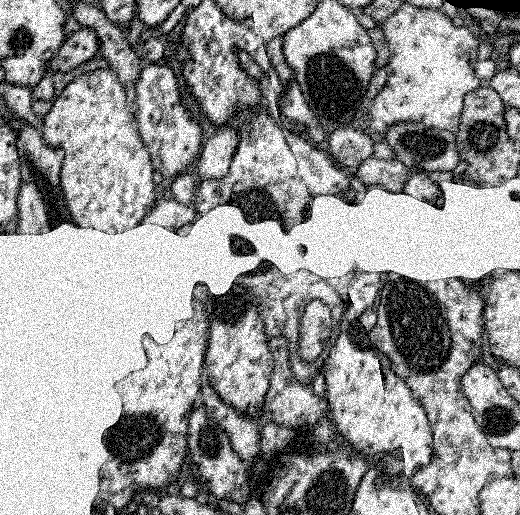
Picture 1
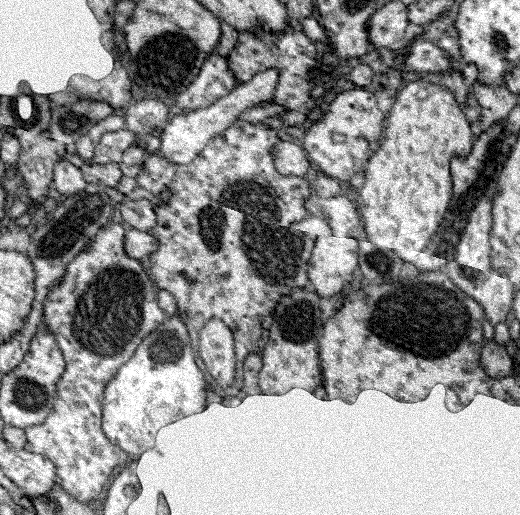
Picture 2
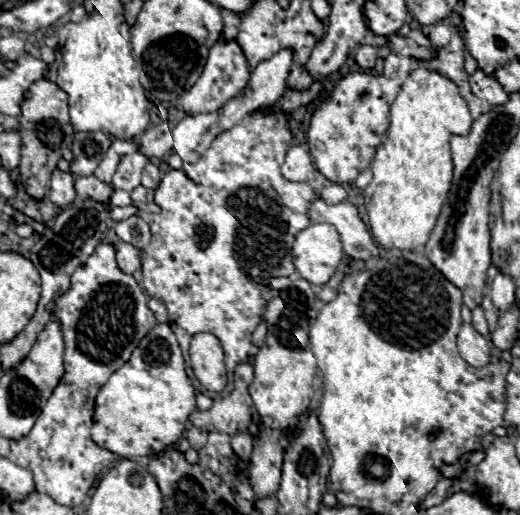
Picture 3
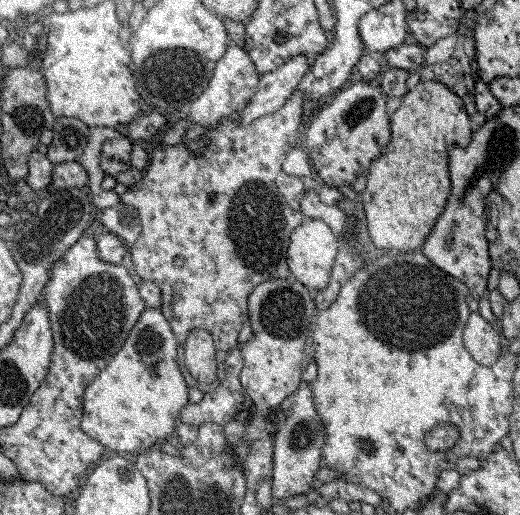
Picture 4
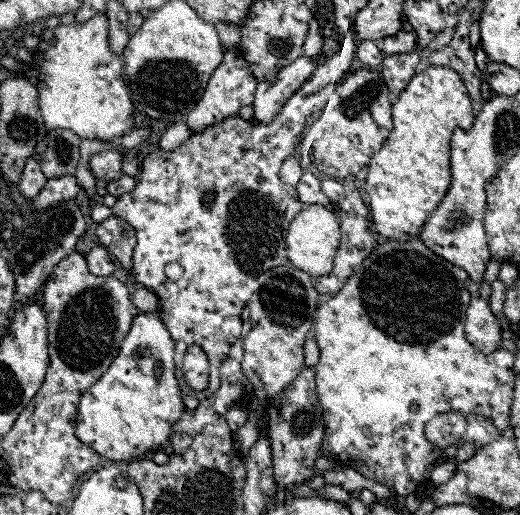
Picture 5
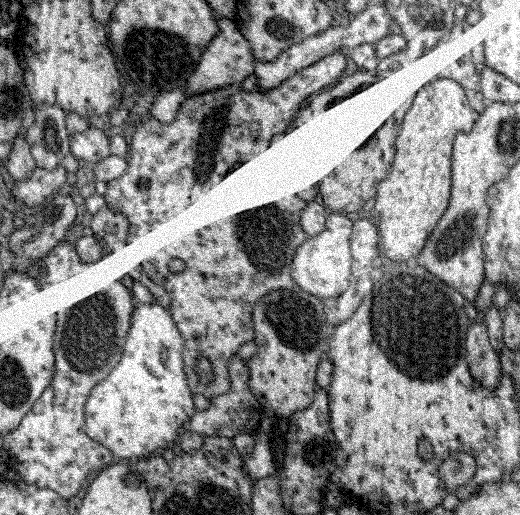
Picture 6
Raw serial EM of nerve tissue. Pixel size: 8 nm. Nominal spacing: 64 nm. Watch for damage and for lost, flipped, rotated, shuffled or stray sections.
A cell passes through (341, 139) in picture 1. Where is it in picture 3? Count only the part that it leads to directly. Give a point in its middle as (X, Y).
(158, 142)

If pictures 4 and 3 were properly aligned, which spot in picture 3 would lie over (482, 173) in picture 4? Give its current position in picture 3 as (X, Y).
(482, 155)

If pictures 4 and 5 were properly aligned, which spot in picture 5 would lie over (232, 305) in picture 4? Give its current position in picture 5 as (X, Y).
(229, 315)

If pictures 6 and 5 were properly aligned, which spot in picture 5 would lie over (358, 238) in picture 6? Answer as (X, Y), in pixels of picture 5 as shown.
(349, 208)

